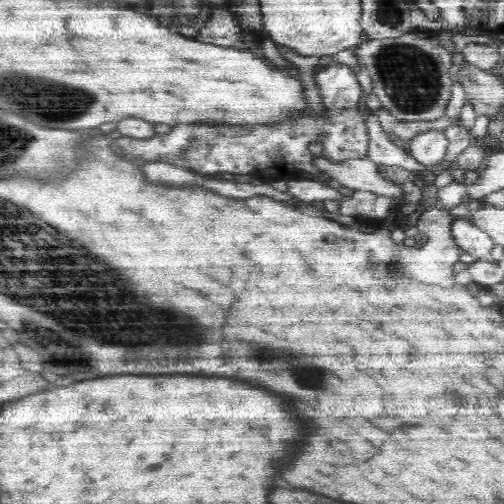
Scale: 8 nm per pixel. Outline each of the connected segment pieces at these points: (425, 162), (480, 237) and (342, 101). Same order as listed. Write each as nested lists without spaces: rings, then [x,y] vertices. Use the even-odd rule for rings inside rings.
[[[438,130],[416,135],[407,141],[406,147],[414,160],[426,170],[438,168],[444,162],[446,152],[448,152],[447,140],[444,138],[443,131]]]
[[[454,219],[452,233],[454,233],[457,244],[462,250],[472,255],[477,261],[491,259],[492,250],[496,247],[494,239],[476,228],[472,223],[466,220]]]
[[[322,66],[320,70],[312,72],[312,80],[318,86],[322,110],[320,112],[306,112],[298,110],[286,118],[278,118],[274,122],[256,122],[256,124],[228,124],[228,122],[172,122],[168,132],[158,134],[154,131],[150,136],[134,138],[128,135],[115,140],[115,148],[121,151],[126,158],[140,160],[142,156],[146,160],[162,160],[182,168],[190,168],[198,174],[214,174],[214,172],[232,172],[232,175],[251,175],[253,178],[270,182],[285,180],[290,183],[309,179],[318,182],[322,186],[330,187],[330,182],[337,179],[332,173],[316,167],[316,159],[327,160],[330,164],[346,164],[351,160],[368,159],[368,146],[370,135],[366,126],[364,109],[364,93],[355,75],[356,68],[348,66]],[[310,144],[320,146],[320,154],[316,156],[310,151]]]

